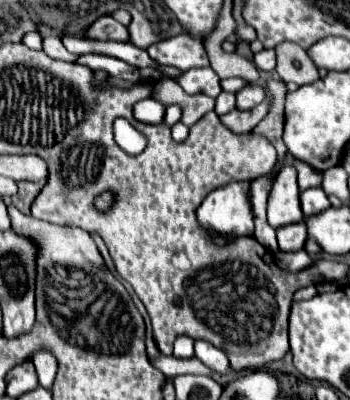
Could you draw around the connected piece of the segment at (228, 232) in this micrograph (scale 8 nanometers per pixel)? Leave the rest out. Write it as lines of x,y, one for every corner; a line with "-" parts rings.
231,182
223,188
213,190
197,208
197,222
209,234
211,242
219,248
235,242
237,238
251,234
253,230
253,214
249,208
249,184
247,182

